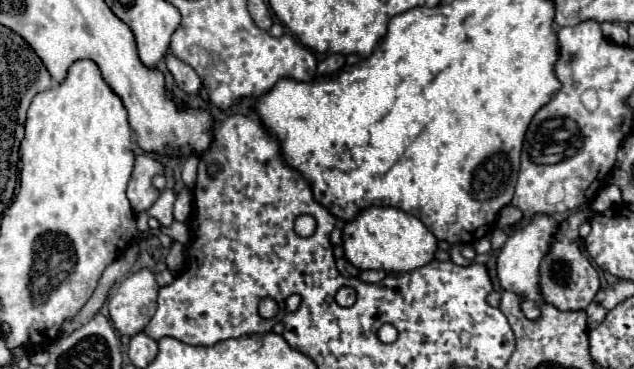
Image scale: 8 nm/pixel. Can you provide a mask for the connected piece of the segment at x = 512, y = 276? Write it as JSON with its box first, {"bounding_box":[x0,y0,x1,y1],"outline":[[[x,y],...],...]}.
{"bounding_box":[497,214,559,320],"outline":[[[537,214],[525,228],[521,228],[509,236],[509,240],[505,242],[505,246],[501,248],[499,258],[497,258],[497,276],[499,276],[501,288],[523,296],[521,308],[523,308],[525,316],[531,320],[539,316],[539,302],[543,302],[543,298],[539,294],[539,264],[541,264],[541,258],[549,252],[549,244],[551,244],[557,224],[559,222],[553,220],[551,216]]]}

